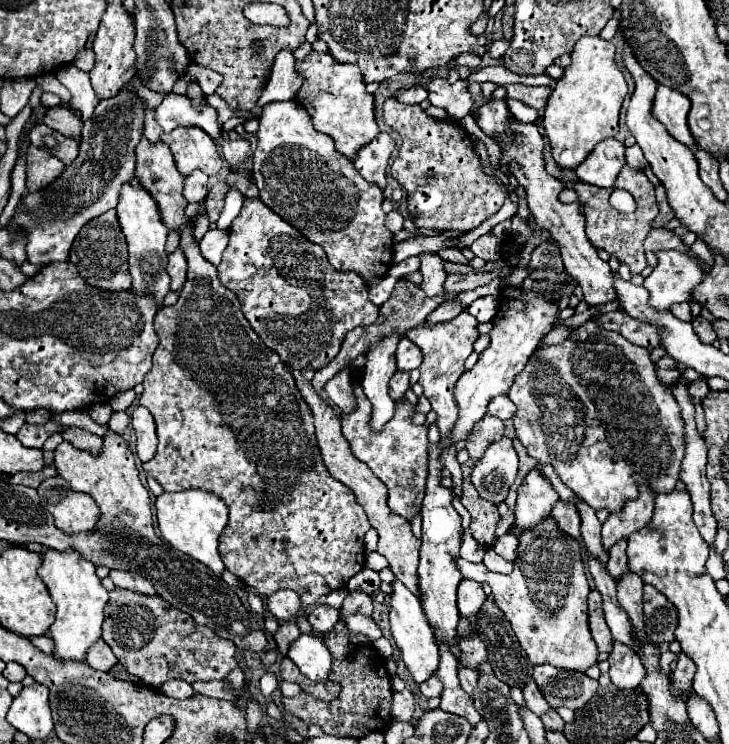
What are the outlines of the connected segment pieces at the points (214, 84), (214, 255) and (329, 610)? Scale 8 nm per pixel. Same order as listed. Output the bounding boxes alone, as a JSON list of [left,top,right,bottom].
[[187,62,222,94],[200,230,228,266],[308,606,340,632]]

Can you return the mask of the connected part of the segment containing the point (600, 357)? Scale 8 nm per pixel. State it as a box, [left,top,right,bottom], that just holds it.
[508,314,686,512]

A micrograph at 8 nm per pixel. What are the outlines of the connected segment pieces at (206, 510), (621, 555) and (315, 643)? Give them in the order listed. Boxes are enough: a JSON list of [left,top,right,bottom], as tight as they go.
[[156,490,228,576],[606,540,630,580],[288,634,332,682]]

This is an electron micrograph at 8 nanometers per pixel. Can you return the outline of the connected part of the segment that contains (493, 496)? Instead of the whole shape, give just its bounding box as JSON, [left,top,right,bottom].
[472,438,518,504]

